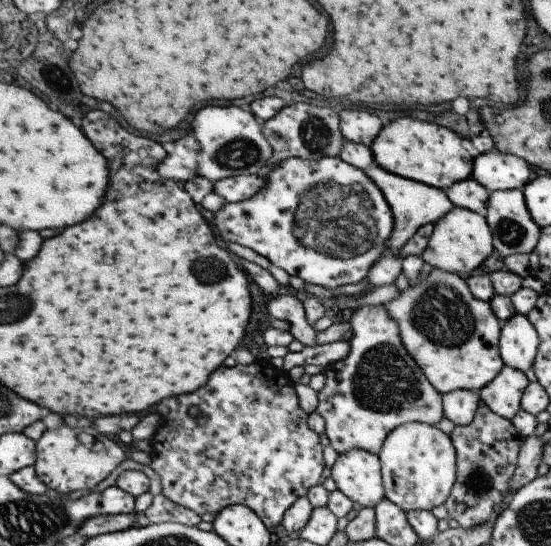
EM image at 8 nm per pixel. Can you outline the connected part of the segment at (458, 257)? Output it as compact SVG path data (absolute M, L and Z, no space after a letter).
M453 206L433 224L427 245L420 256L426 267L469 276L480 270L493 249L492 235L485 218L478 213Z

